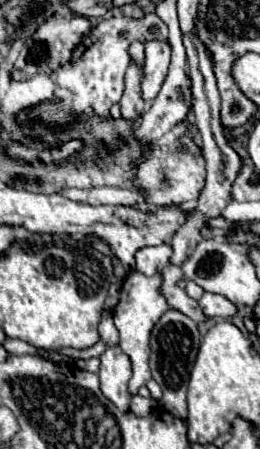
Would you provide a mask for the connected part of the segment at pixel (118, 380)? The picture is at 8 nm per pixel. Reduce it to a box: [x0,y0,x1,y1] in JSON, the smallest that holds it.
[99,346,131,412]

